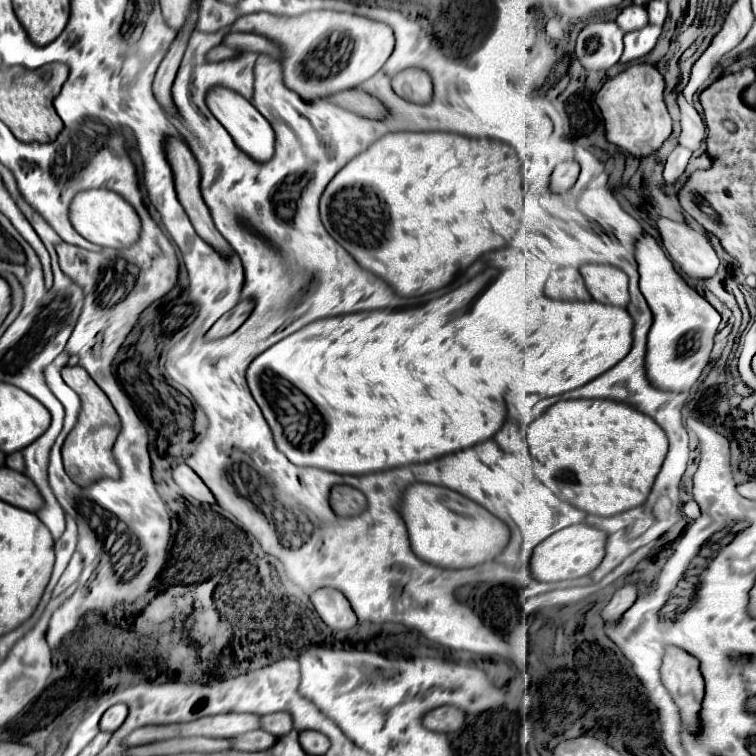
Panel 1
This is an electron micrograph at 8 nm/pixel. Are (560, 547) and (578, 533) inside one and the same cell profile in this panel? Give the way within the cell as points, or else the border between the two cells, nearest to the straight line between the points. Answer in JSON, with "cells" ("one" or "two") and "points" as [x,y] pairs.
{"cells":"one","points":[[568,548]]}

